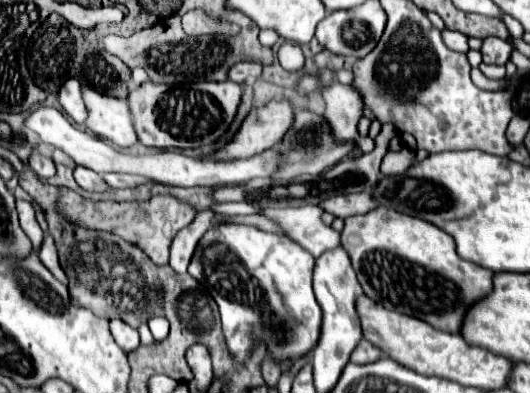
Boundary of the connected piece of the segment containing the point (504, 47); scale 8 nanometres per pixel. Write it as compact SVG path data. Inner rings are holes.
M486 38L480 52L482 52L484 64L504 66L504 64L510 60L512 46L510 46L506 40L500 40L500 38Z

